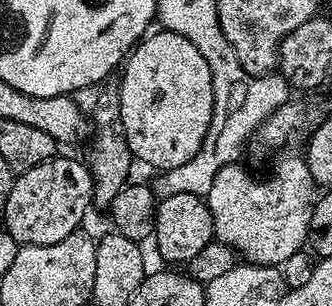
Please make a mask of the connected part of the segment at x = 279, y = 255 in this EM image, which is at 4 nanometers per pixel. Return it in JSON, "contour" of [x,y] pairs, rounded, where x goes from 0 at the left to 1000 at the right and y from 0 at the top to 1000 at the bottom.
{"contour":[[[907,500],[867,507],[861,546],[831,559],[816,582],[801,582],[792,595],[762,582],[729,536],[663,549],[663,562],[651,562],[651,588],[639,588],[639,614],[614,644],[639,693],[648,781],[696,804],[744,859],[846,873],[849,856],[867,853],[907,804],[925,801],[952,657],[952,611],[940,588],[940,562],[928,562],[928,536]]]}

